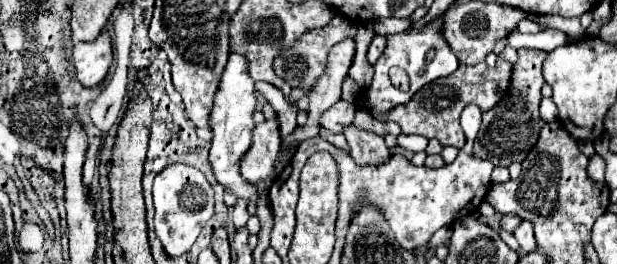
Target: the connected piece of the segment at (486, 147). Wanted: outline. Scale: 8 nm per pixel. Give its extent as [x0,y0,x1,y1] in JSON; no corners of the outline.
[474,49,546,167]

